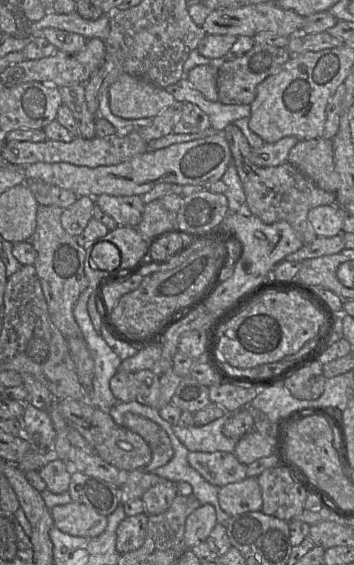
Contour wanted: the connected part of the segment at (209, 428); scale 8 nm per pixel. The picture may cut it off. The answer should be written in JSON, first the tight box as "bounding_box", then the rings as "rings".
{"bounding_box":[172,412,239,452],"rings":[[[226,412],[222,417],[203,426],[193,425],[184,428],[172,425],[172,429],[190,452],[234,452],[239,439],[227,437],[222,432],[230,414]]]}

